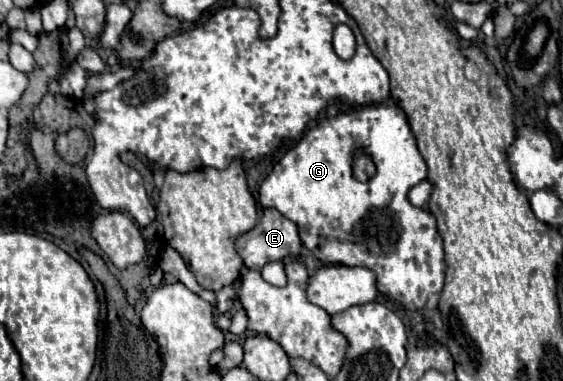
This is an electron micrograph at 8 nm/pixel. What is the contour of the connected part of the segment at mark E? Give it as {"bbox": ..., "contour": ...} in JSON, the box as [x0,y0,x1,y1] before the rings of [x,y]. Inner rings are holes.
{"bbox":[236,209,302,269],"contour":[[[264,209],[254,229],[236,237],[236,251],[248,269],[262,269],[270,261],[296,257],[302,243],[298,227],[276,209]]]}

